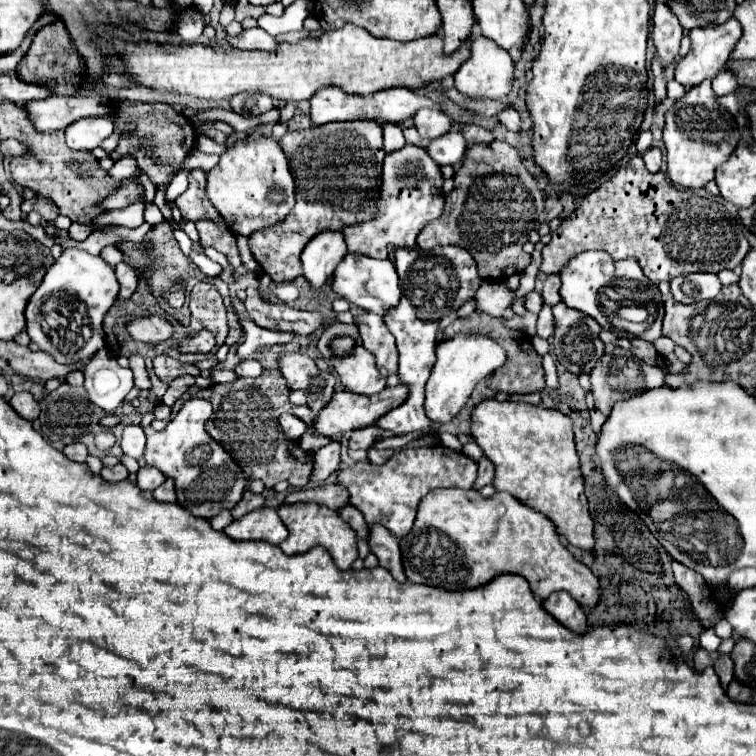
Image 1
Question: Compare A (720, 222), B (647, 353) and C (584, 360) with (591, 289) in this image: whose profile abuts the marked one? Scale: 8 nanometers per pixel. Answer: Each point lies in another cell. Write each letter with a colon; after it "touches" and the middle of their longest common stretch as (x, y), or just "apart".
A: touches (613, 259)
B: touches (645, 340)
C: touches (583, 313)

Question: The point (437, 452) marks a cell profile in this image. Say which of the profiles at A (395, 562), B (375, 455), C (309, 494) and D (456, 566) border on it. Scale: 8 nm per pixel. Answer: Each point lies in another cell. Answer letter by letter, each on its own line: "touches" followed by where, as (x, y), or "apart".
A: touches (386, 528)
B: touches (382, 463)
C: touches (347, 491)
D: touches (423, 497)

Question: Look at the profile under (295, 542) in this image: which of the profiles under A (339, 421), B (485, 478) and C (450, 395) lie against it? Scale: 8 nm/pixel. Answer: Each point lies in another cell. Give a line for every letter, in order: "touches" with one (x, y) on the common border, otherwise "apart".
A: apart
B: apart
C: apart

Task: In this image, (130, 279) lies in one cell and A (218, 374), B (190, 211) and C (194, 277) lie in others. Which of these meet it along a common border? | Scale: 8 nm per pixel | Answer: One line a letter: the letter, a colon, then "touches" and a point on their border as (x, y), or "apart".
A: apart
B: apart
C: touches (131, 264)

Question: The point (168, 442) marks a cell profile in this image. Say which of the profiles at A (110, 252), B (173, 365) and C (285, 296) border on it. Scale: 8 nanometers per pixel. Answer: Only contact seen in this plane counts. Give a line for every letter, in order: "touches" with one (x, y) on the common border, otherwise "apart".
A: apart
B: apart
C: apart

